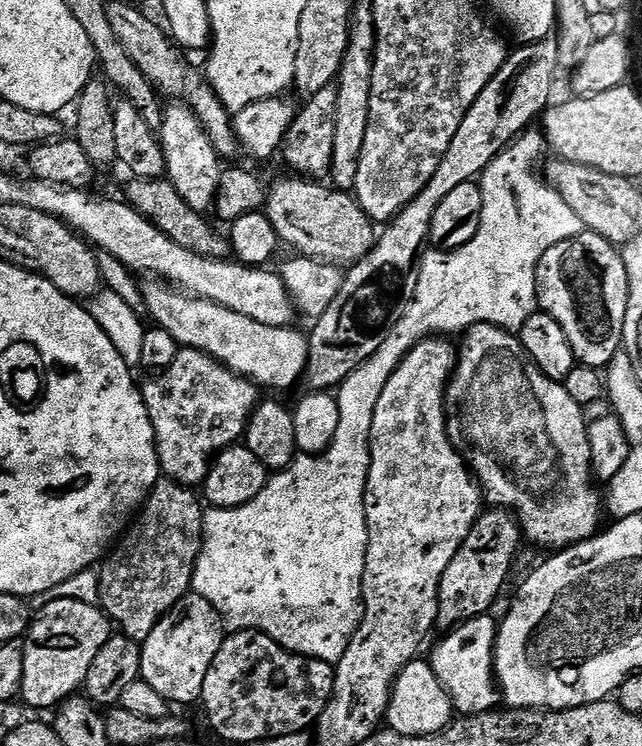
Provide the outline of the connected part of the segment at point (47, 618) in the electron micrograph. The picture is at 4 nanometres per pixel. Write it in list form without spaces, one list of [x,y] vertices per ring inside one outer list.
[[[59,598],[49,601],[28,625],[26,639],[22,644],[24,678],[32,684],[37,668],[40,680],[34,681],[32,688],[46,703],[56,706],[71,697],[75,688],[79,689],[83,685],[98,650],[102,650],[102,646],[106,646],[108,639],[114,635],[114,625],[108,613],[97,605]]]

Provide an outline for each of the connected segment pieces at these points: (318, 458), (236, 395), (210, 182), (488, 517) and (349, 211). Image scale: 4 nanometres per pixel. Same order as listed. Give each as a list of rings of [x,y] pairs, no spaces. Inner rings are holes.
[[[528,130],[523,133],[515,142],[508,144],[507,149],[501,152],[500,155],[496,156],[489,164],[488,168],[485,169],[482,175],[479,177],[478,183],[480,185],[480,193],[482,194],[482,214],[480,215],[480,225],[478,226],[478,234],[474,234],[474,238],[470,238],[470,242],[466,242],[466,246],[461,248],[455,248],[453,252],[441,252],[439,250],[428,250],[423,253],[422,259],[419,261],[419,270],[418,274],[418,284],[417,289],[414,290],[414,296],[411,302],[405,306],[405,309],[402,313],[402,318],[398,318],[393,322],[393,328],[390,329],[388,333],[385,334],[383,339],[382,346],[378,347],[378,350],[374,354],[370,355],[370,358],[366,358],[364,362],[349,377],[346,377],[344,381],[341,382],[338,387],[338,391],[335,393],[336,401],[338,402],[339,418],[338,418],[338,427],[334,432],[334,438],[331,440],[331,445],[326,449],[325,452],[312,455],[312,454],[300,454],[297,455],[296,459],[288,465],[287,468],[277,471],[275,475],[271,477],[268,481],[268,485],[264,487],[259,494],[248,504],[244,504],[241,508],[214,508],[209,507],[204,514],[204,535],[202,537],[202,543],[200,546],[200,552],[196,555],[196,566],[192,570],[192,587],[191,591],[197,596],[206,598],[210,601],[211,604],[215,606],[216,609],[220,612],[220,618],[224,621],[225,625],[232,632],[247,632],[249,630],[254,632],[261,632],[266,634],[272,639],[275,644],[280,645],[281,648],[284,648],[288,652],[297,652],[300,656],[308,656],[312,660],[321,660],[330,665],[335,665],[342,658],[342,654],[346,654],[346,646],[351,642],[353,634],[358,630],[360,625],[360,617],[364,615],[364,567],[366,566],[366,550],[368,549],[368,523],[366,522],[366,514],[364,513],[364,491],[366,490],[366,482],[368,481],[368,471],[370,470],[370,450],[369,450],[369,440],[370,440],[370,426],[373,424],[374,416],[374,406],[378,406],[378,398],[382,398],[382,390],[386,390],[386,382],[394,374],[394,370],[398,370],[398,366],[406,358],[408,351],[414,346],[418,346],[423,340],[435,337],[437,334],[452,334],[448,332],[457,332],[457,334],[463,333],[469,328],[473,328],[475,324],[497,324],[500,328],[507,328],[509,332],[516,334],[519,333],[520,327],[526,322],[526,318],[530,318],[532,313],[537,311],[538,301],[536,299],[536,267],[538,262],[542,258],[542,254],[546,254],[546,250],[550,250],[550,246],[554,246],[558,242],[563,240],[569,240],[574,238],[578,233],[585,231],[583,222],[578,218],[578,214],[570,210],[569,206],[566,206],[566,202],[562,200],[559,193],[551,187],[551,185],[545,182],[539,175],[537,177],[532,173],[532,163],[539,158],[543,152],[546,152],[546,141],[539,131],[532,132],[533,130]]]
[[[181,347],[171,365],[163,369],[153,380],[143,381],[142,391],[146,410],[156,435],[156,453],[160,459],[160,471],[169,480],[185,486],[203,485],[214,457],[225,448],[233,447],[236,440],[245,435],[248,419],[258,403],[257,385],[246,376],[236,375],[214,357],[194,348]]]
[[[181,102],[170,105],[172,106],[163,109],[158,130],[158,139],[167,164],[166,176],[189,206],[204,214],[216,203],[222,159],[214,150],[194,111]]]
[[[488,510],[476,519],[472,533],[462,542],[458,554],[450,566],[446,566],[446,574],[440,579],[438,594],[437,629],[451,630],[479,616],[487,616],[493,610],[492,603],[500,596],[504,583],[508,580],[508,571],[512,568],[512,555],[516,547],[522,544],[522,533],[515,516],[507,510]]]
[[[290,176],[266,194],[265,216],[270,218],[281,243],[290,244],[299,255],[337,266],[351,266],[366,257],[374,246],[376,230],[351,193],[320,182]]]

